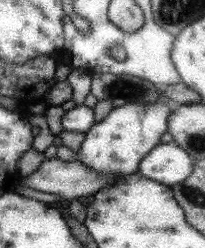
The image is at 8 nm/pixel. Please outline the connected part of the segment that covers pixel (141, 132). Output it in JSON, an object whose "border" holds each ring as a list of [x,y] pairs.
{"border":[[[130,103],[112,108],[102,121],[94,124],[86,133],[74,159],[90,167],[96,175],[130,175],[140,170],[141,161],[161,143],[161,138],[169,131],[170,103],[142,105]]]}

